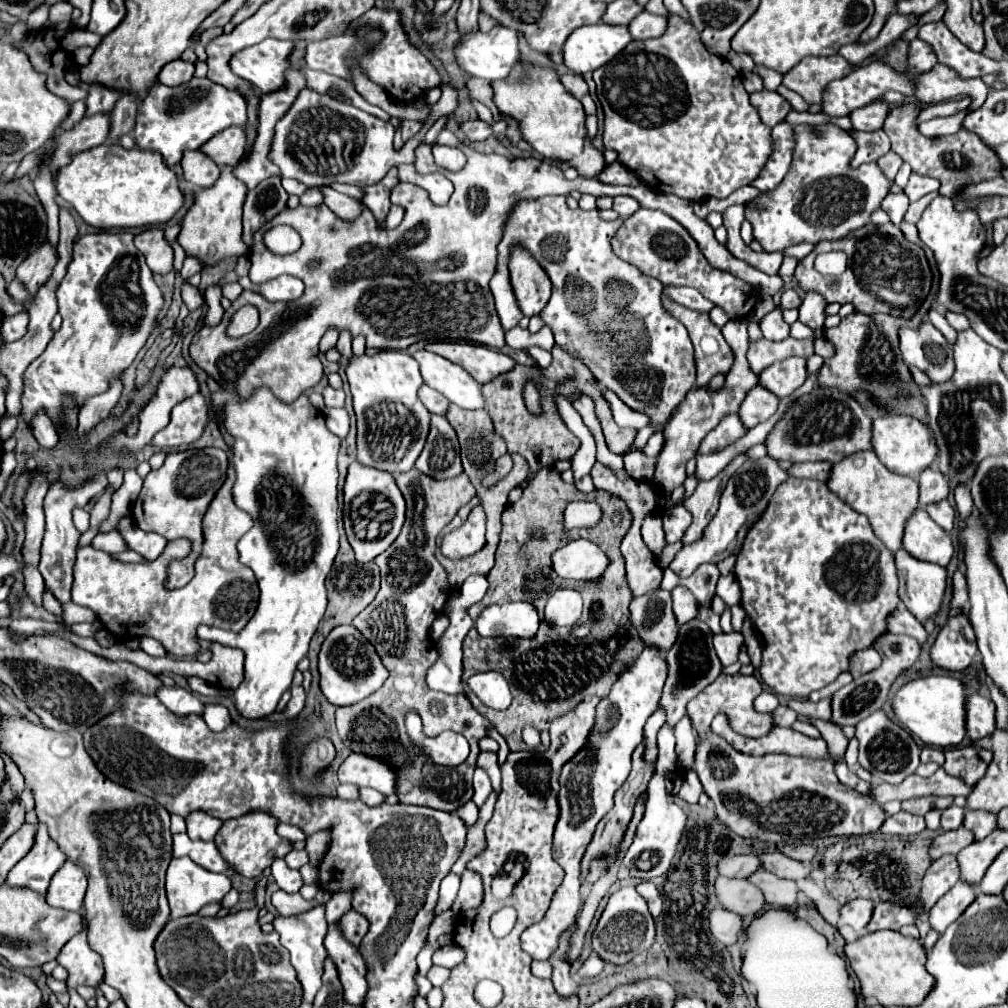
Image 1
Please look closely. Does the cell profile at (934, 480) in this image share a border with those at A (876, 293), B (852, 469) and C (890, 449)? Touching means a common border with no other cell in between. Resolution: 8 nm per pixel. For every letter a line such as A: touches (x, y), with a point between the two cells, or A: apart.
A: apart
B: touches (919, 491)
C: touches (925, 469)

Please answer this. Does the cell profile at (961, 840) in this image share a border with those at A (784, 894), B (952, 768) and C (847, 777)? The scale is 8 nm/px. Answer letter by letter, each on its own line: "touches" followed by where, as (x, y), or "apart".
A: apart
B: apart
C: apart

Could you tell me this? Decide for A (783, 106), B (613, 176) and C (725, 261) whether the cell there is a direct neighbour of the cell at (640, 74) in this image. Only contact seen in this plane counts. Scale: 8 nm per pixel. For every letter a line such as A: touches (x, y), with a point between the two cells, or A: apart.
A: touches (758, 113)
B: touches (629, 169)
C: touches (666, 193)

